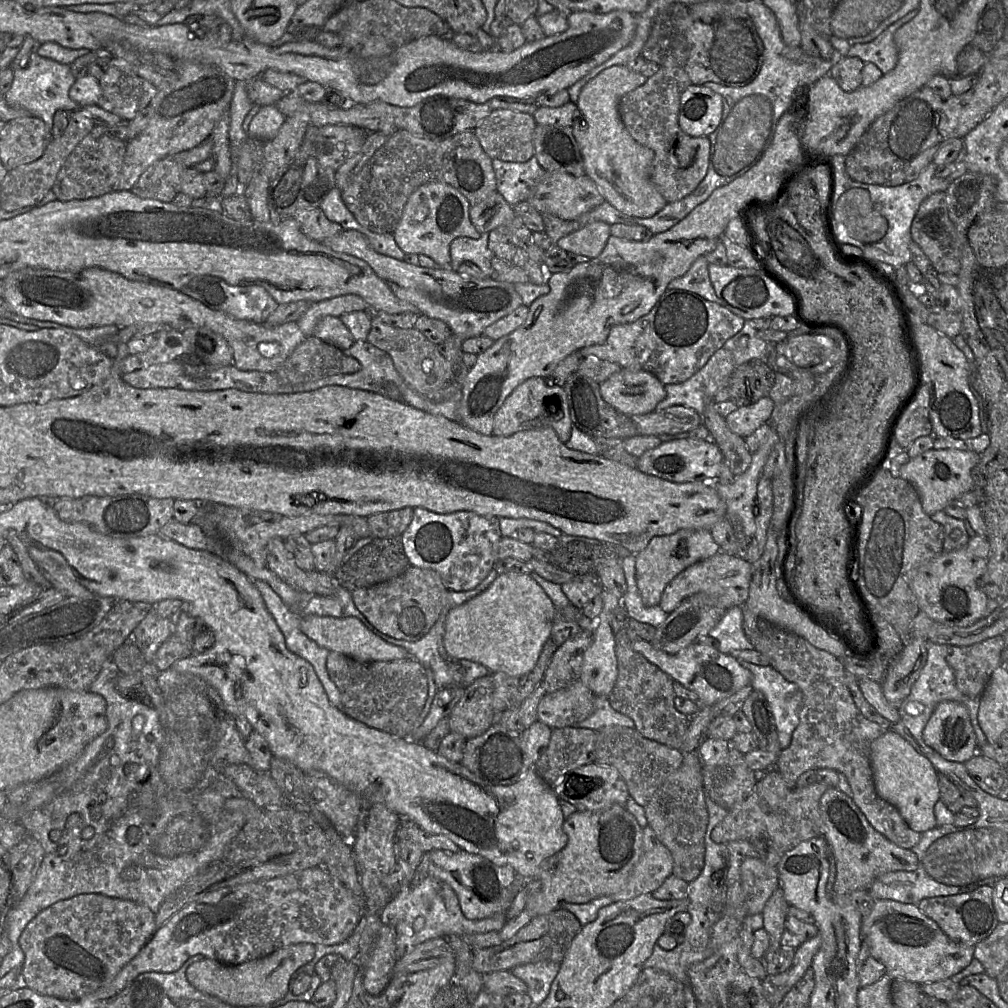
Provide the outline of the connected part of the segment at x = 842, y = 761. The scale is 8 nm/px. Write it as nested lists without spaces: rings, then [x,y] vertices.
[[[743,608],[743,630],[754,649],[768,658],[770,665],[789,682],[798,685],[803,694],[799,725],[791,744],[781,750],[775,768],[790,788],[808,770],[831,769],[845,775],[852,789],[852,799],[872,827],[889,841],[911,849],[921,834],[910,829],[898,809],[876,792],[871,767],[871,744],[889,729],[865,718],[855,705],[845,683],[845,668],[840,659],[816,648],[804,638],[777,627]]]

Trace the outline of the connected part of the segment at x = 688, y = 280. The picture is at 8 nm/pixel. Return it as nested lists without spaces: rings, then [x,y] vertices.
[[[699,256],[690,269],[683,276],[670,281],[667,288],[695,293],[708,301],[724,306],[722,300],[715,293],[708,266],[709,262],[705,256]]]

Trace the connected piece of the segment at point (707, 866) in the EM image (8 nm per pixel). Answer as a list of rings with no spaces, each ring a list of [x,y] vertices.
[[[706,792],[705,803],[709,822],[705,833],[704,867],[700,875],[688,883],[689,906],[687,911],[691,915],[691,923],[685,931],[685,940],[670,951],[662,949],[655,943],[651,956],[644,962],[644,968],[655,968],[663,971],[682,984],[688,984],[687,969],[689,964],[706,956],[704,949],[710,943],[712,927],[716,922],[723,916],[733,916],[742,925],[748,914],[741,886],[741,864],[749,857],[760,859],[759,853],[747,840],[717,844],[711,839],[712,830],[726,817],[728,810],[715,803]]]

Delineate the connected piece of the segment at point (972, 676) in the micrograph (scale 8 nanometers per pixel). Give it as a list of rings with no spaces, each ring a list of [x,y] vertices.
[[[998,635],[970,646],[953,646],[947,654],[946,661],[953,669],[957,688],[969,698],[980,698],[993,671],[1003,665],[1002,651],[1005,637]]]

